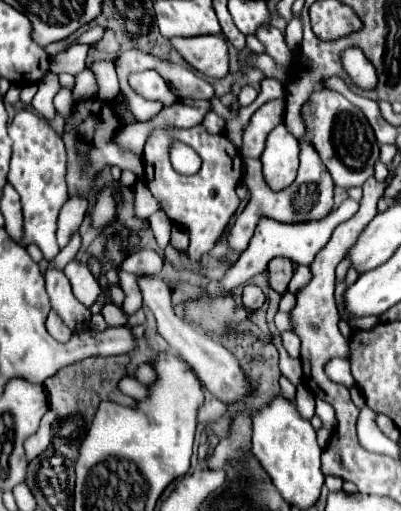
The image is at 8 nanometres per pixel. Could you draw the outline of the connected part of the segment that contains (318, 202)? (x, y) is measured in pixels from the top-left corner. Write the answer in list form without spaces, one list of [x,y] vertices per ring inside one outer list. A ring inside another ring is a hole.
[[[304,141],[304,161],[300,161],[298,177],[284,191],[274,192],[266,185],[262,175],[260,159],[244,158],[242,170],[244,182],[251,195],[250,201],[246,205],[246,213],[236,217],[234,227],[226,235],[230,251],[244,251],[248,247],[248,241],[254,235],[254,229],[256,229],[256,223],[258,223],[260,215],[266,215],[266,217],[272,217],[272,219],[284,221],[284,223],[300,223],[300,221],[310,221],[310,219],[326,217],[332,211],[334,183],[332,183],[332,177],[330,177],[328,169],[324,167],[318,151],[310,145],[310,141]],[[242,217],[246,217],[246,219],[242,219]]]

